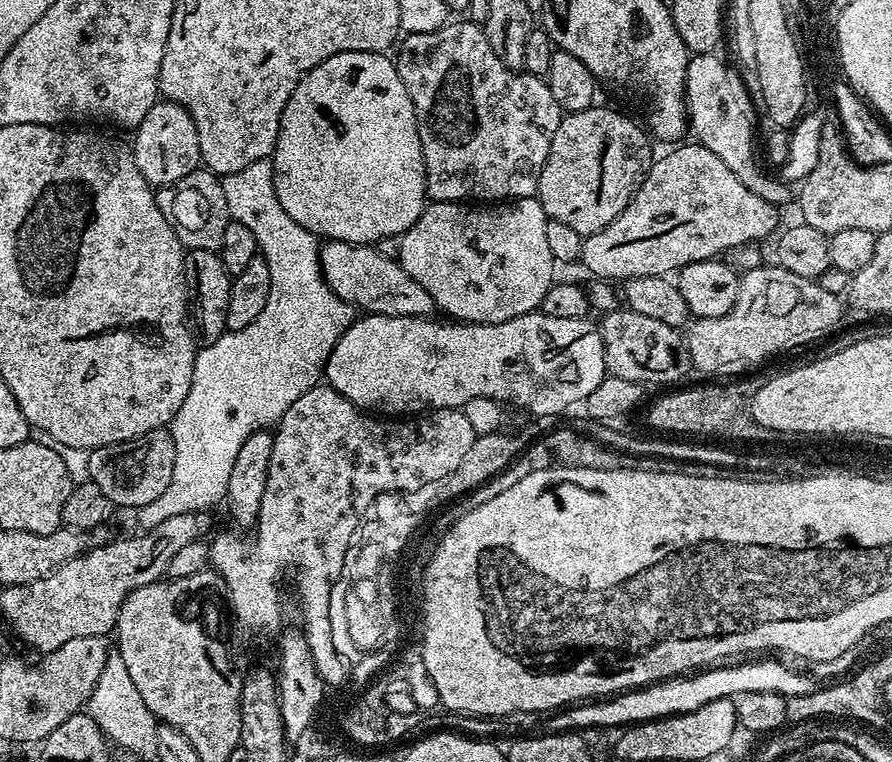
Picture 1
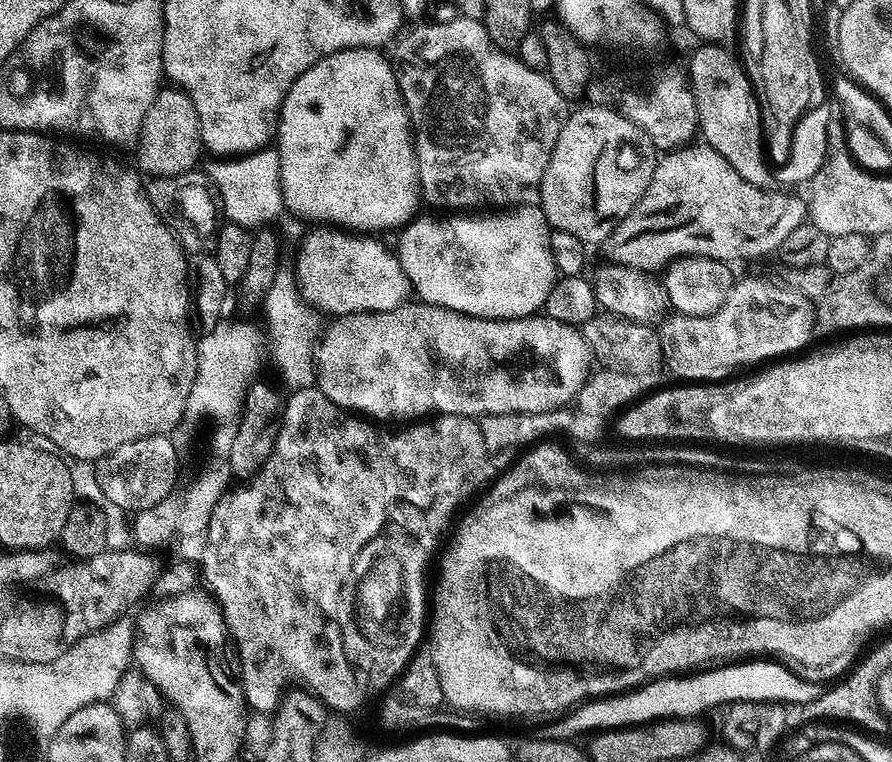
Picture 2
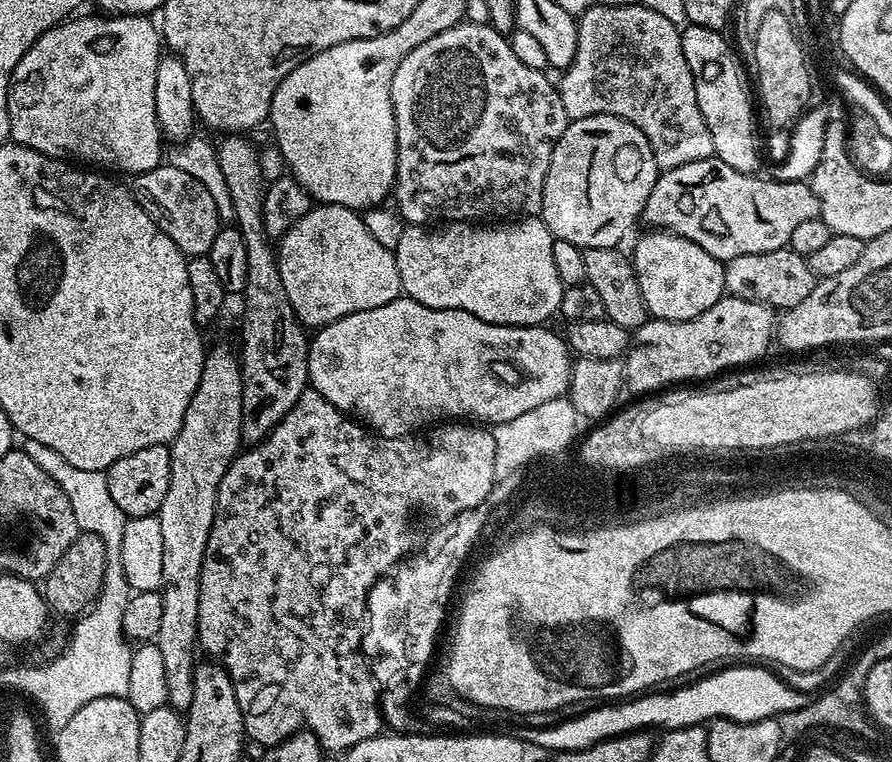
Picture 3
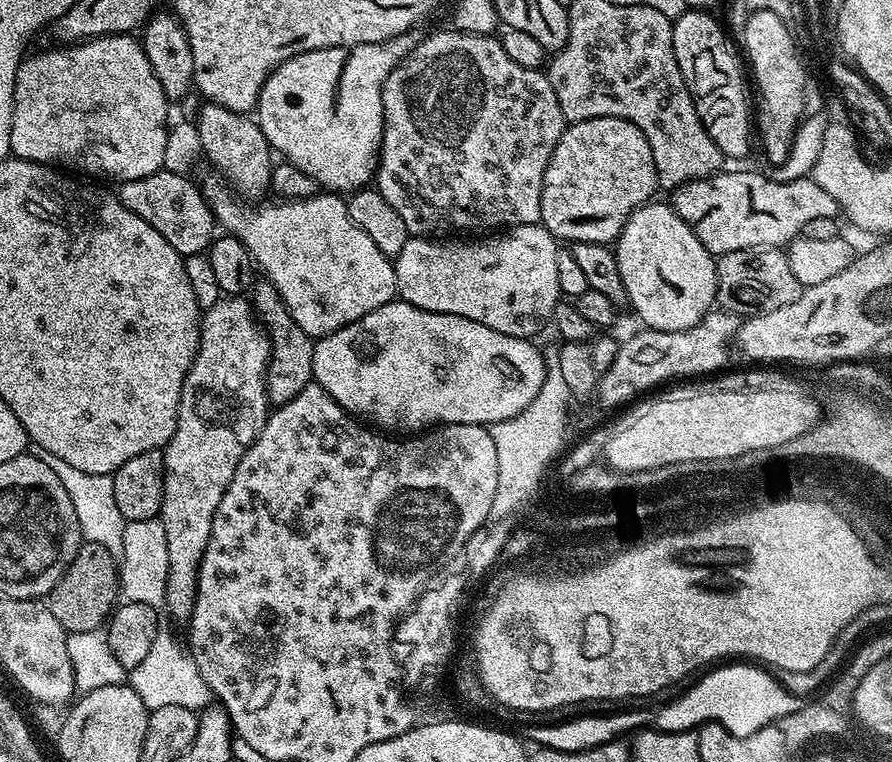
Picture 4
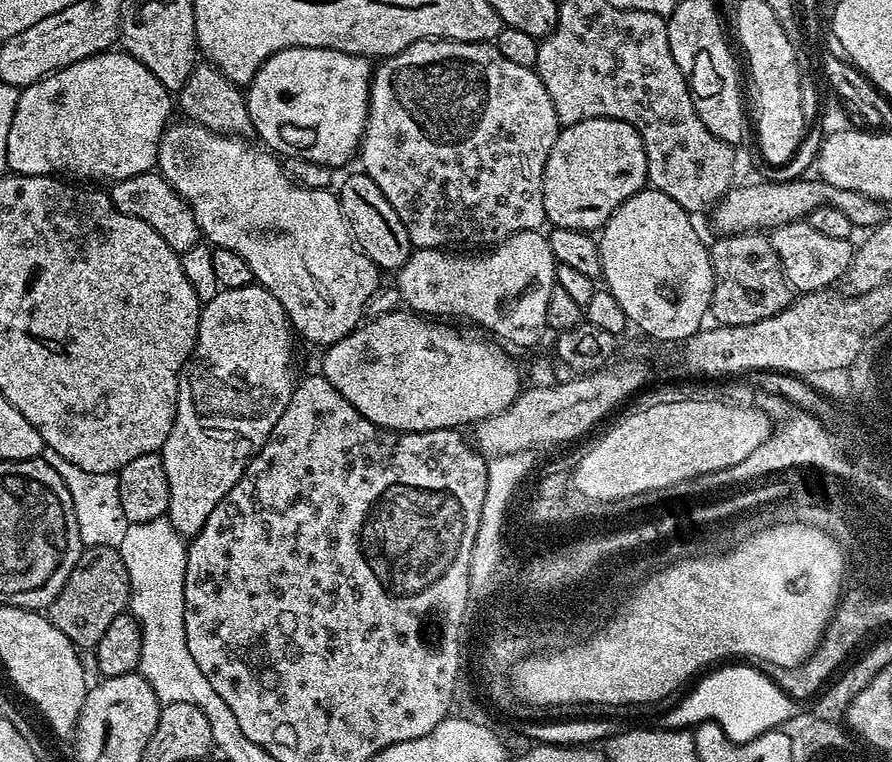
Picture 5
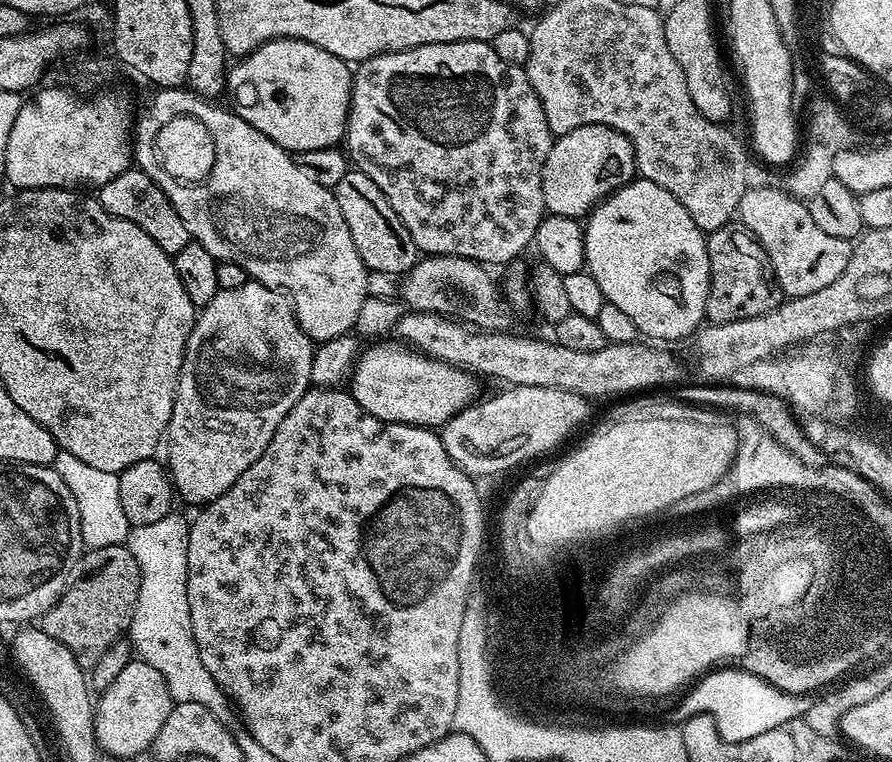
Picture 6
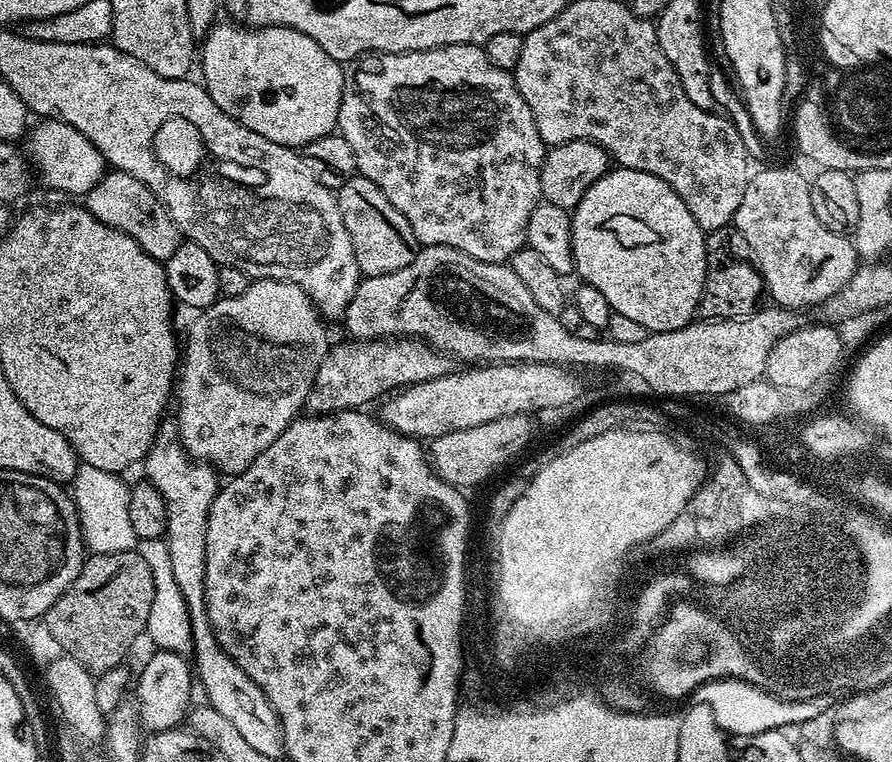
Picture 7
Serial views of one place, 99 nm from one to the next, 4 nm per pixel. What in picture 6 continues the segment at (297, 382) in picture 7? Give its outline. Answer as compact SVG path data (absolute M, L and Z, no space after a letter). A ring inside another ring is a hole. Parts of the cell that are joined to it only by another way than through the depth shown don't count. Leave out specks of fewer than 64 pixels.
M249 278L245 284L237 286L234 290L220 290L218 294L214 294L214 298L206 307L199 309L196 325L192 328L190 338L186 342L180 381L174 398L174 410L166 433L166 448L168 444L166 467L172 477L175 495L179 499L181 496L186 503L196 504L195 506L209 504L214 498L226 494L226 490L230 490L230 486L234 486L234 482L238 482L238 478L242 478L242 474L246 474L246 470L250 470L250 466L254 466L254 462L258 462L262 450L266 450L270 438L274 438L274 430L278 430L278 422L282 422L282 418L286 418L286 414L290 414L290 406L294 406L294 402L298 402L298 398L302 398L302 394L308 391L312 384L313 351L314 342L296 321L292 301L283 292L275 288L267 288L265 284L260 284L257 280Z

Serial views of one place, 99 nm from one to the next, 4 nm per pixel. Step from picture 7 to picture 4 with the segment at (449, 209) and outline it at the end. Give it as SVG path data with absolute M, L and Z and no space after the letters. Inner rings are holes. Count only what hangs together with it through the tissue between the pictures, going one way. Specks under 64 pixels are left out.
M447 30L448 32L436 32L433 36L425 35L409 56L405 56L404 61L396 67L394 71L386 78L384 89L382 90L382 110L384 111L384 133L382 134L382 142L380 143L380 158L376 166L376 175L374 177L374 187L376 191L382 194L382 198L386 198L386 202L390 202L390 206L394 206L394 211L398 213L398 218L402 218L402 222L406 222L406 230L414 236L435 237L437 234L476 234L479 228L488 228L484 230L507 230L518 226L519 224L539 224L540 215L542 214L542 182L546 174L546 166L550 162L550 154L554 154L554 146L558 146L558 142L562 138L566 127L566 121L562 114L562 106L558 106L558 94L554 94L554 86L550 86L547 75L540 70L526 70L526 66L517 66L509 56L506 50L502 50L499 39L495 35L479 36L478 34L470 34L469 32L461 32L459 30Z

